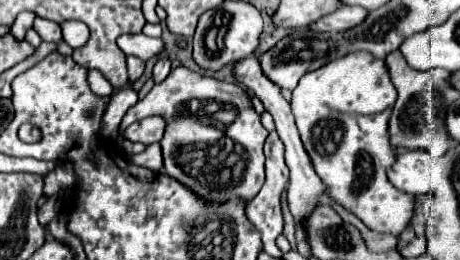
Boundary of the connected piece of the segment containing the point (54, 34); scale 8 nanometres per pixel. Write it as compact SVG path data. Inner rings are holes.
M35 18L35 32L43 38L43 42L61 42L63 34L61 34L61 26L51 22L51 20L43 20L43 18Z

